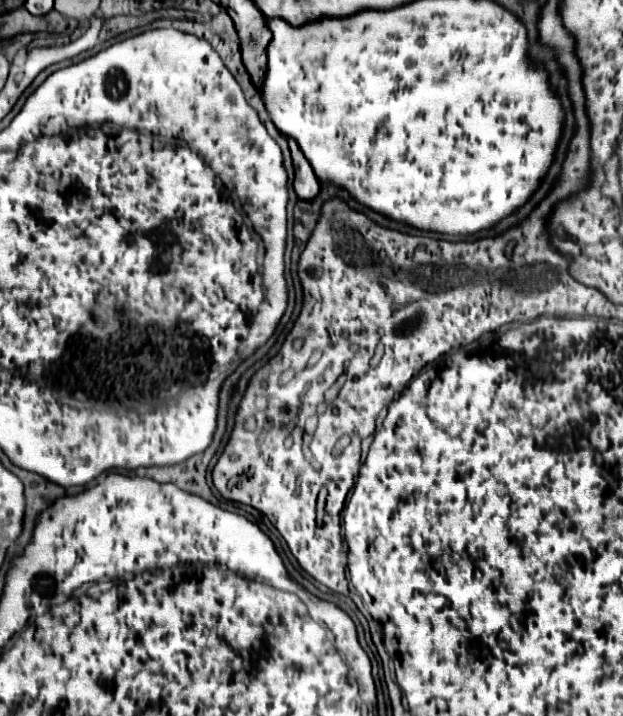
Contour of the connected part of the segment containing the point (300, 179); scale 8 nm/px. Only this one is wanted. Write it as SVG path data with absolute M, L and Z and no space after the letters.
M288 138L292 160L294 160L294 170L296 170L296 180L294 180L294 190L300 200L314 200L320 192L320 182L314 176L312 166L304 158L304 154L298 150L298 144Z

